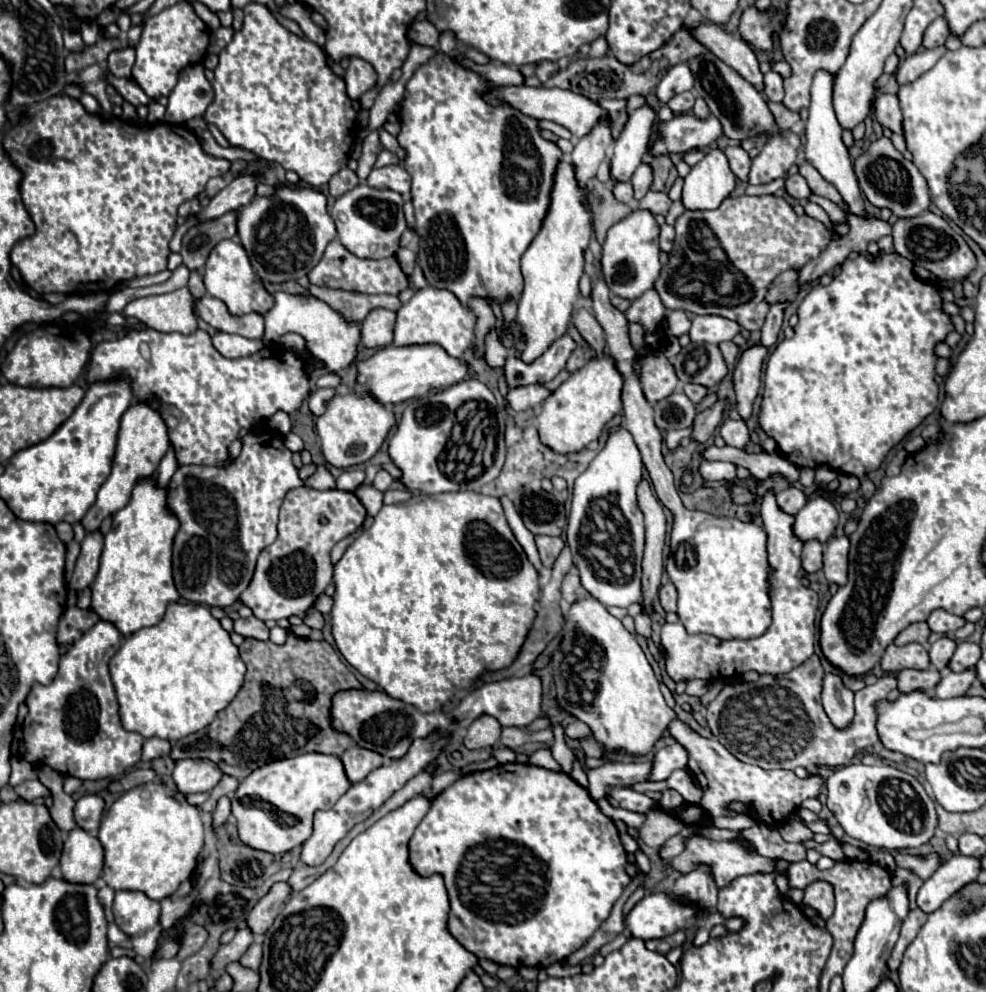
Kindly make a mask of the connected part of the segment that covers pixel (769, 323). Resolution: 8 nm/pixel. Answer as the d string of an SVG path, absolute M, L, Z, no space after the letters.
M777 302L777 304L771 306L769 316L767 316L767 320L765 320L763 328L761 328L761 346L771 348L777 342L787 308L789 308L789 302Z

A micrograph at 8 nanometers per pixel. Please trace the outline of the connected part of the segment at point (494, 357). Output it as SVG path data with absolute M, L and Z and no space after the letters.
M491 328L485 336L485 356L489 366L493 368L501 368L505 364L505 358L509 356L509 350L499 342L495 328Z

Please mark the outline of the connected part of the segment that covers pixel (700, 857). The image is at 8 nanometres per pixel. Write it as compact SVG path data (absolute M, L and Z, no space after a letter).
M693 836L689 838L685 850L681 852L681 856L677 856L673 860L673 868L679 872L679 874L685 874L685 872L691 872L693 868L699 868L701 864L709 866L711 872L713 872L713 882L717 886L727 886L733 878L737 876L745 876L745 874L755 874L755 872L771 872L773 870L773 860L761 856L761 854L755 854L755 852L749 852L741 846L741 842L737 840L727 840L727 842L713 842L713 840L707 840L707 838L701 838L701 836Z

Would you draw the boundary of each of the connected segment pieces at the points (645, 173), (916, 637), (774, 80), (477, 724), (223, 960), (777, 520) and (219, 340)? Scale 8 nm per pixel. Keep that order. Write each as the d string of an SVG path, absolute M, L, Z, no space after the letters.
M643 162L643 164L635 170L635 174L633 174L633 178L631 178L631 184L633 184L633 190L635 190L635 200L641 200L641 198L649 192L651 182L653 182L653 170L651 170L649 164Z
M915 622L911 624L909 628L905 628L897 638L895 638L895 644L897 646L903 646L903 644L911 644L911 642L919 642L919 644L927 644L927 638L929 638L931 630L927 626L927 622Z
M773 70L765 74L765 96L771 102L781 102L783 100L783 78Z
M479 716L467 728L467 734L463 738L463 744L469 750L493 748L493 746L499 744L499 738L501 738L501 724L493 716Z
M249 928L237 930L235 938L233 938L227 946L219 946L217 954L215 954L213 960L211 960L211 968L217 970L217 972L223 972L227 964L237 962L237 960L245 954L245 950L249 948L251 942L253 942L253 934L251 934Z
M767 490L761 502L761 518L763 528L769 536L767 552L769 564L773 568L769 582L771 582L771 608L773 608L773 622L769 630L753 640L721 640L709 634L687 634L681 622L663 624L661 628L661 644L665 646L669 658L665 662L667 674L675 680L719 680L719 678L733 678L741 676L743 672L757 670L759 674L785 674L793 668L801 666L815 648L815 616L819 598L817 592L805 588L797 576L801 570L801 548L803 542L797 540L793 534L793 520L787 512L777 508L777 500L773 490Z
M217 332L213 336L213 346L225 358L243 358L243 356L251 356L257 350L261 350L263 348L263 340L261 338L259 340L249 340L249 338L239 336L239 334Z

